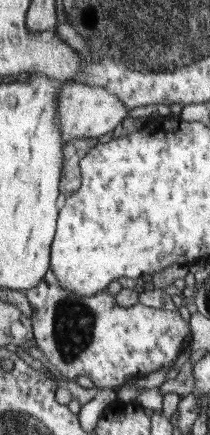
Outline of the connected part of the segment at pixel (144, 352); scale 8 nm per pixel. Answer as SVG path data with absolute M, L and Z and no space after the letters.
M51 271L25 296L33 311L30 320L36 348L68 381L86 376L98 389L120 387L132 374L140 379L158 370L170 371L190 334L190 324L180 312L154 309L141 303L120 307L108 291L90 297L64 291Z

